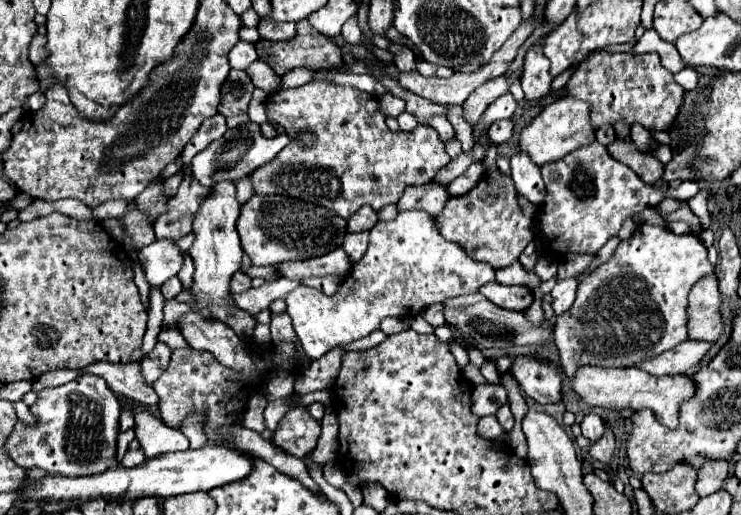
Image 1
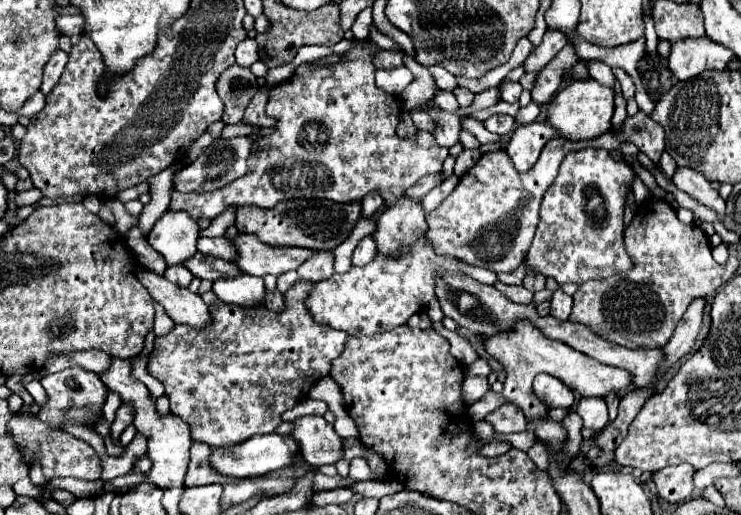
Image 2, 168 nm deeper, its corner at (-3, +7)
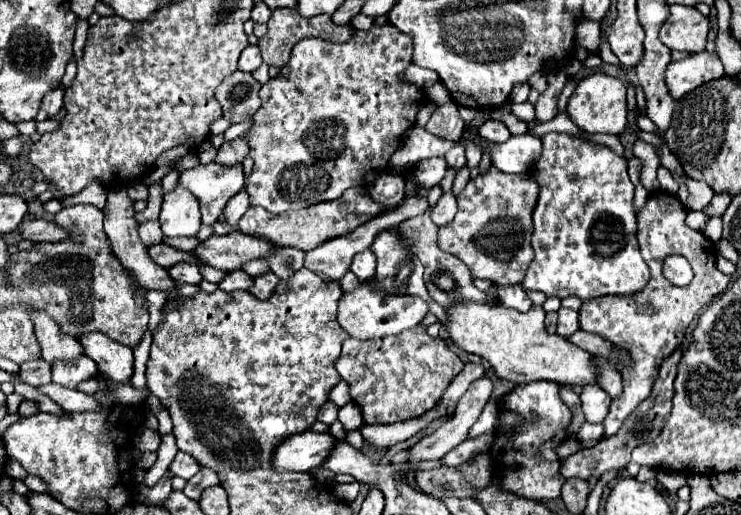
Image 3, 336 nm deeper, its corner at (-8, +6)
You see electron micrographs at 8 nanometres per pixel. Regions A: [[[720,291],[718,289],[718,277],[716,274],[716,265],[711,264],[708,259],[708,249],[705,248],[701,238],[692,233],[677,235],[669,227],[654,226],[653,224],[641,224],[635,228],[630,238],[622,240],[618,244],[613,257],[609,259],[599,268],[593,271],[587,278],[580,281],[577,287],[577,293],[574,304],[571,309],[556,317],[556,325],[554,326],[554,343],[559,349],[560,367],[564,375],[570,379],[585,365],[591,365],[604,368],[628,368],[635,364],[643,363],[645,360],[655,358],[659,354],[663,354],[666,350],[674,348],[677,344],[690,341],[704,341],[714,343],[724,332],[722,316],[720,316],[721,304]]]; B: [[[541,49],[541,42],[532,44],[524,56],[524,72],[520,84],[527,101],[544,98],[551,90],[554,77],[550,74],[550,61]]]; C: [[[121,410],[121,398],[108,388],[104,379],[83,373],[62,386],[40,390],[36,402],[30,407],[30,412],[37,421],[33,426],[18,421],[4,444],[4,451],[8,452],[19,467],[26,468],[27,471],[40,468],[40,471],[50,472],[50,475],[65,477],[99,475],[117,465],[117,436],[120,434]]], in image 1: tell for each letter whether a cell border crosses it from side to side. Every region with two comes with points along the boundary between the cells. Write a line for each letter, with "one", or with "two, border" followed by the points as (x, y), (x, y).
A: two, border (715, 274), (704, 275), (688, 291), (686, 305), (686, 336), (688, 339)
B: one
C: one

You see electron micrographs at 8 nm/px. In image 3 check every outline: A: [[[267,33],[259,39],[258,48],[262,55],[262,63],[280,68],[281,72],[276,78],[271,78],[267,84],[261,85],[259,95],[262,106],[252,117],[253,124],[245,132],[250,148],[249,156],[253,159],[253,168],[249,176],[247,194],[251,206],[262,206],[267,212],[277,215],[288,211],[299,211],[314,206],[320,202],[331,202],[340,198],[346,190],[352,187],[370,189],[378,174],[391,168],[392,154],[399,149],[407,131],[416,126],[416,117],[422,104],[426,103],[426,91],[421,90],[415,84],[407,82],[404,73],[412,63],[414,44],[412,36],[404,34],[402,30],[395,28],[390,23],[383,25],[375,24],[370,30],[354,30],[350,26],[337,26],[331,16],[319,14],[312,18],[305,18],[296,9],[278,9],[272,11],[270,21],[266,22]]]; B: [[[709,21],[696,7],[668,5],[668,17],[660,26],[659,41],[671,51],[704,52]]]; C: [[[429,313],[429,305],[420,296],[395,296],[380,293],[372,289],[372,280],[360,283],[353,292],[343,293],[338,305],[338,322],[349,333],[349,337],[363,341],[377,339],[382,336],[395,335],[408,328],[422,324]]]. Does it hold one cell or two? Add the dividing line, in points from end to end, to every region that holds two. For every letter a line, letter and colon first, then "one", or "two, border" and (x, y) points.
A: two, border (354, 30), (348, 40), (339, 43), (321, 37), (303, 37), (290, 49), (282, 68)
B: one
C: one

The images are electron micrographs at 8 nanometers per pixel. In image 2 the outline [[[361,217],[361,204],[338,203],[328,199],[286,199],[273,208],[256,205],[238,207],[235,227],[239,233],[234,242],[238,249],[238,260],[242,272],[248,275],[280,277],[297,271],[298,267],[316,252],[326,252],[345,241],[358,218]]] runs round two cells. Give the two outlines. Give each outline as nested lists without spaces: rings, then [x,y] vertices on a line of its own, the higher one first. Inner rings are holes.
[[[286,199],[279,201],[273,208],[256,205],[238,207],[235,227],[239,233],[256,236],[262,244],[278,247],[301,247],[326,252],[345,241],[350,235],[358,218],[361,217],[361,204],[338,203],[328,199]]]
[[[240,233],[234,242],[238,249],[238,260],[242,272],[248,275],[280,277],[285,273],[297,271],[307,259],[313,257],[315,250],[301,247],[278,247],[262,244],[256,236]]]

